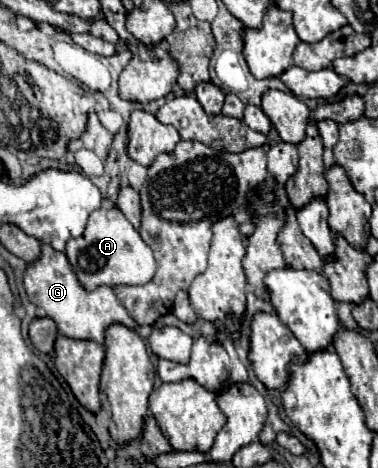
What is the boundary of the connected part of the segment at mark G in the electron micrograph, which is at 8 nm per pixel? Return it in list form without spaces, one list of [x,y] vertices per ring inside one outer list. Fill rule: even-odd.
[[[42,244],[42,256],[40,256],[40,260],[36,260],[36,262],[32,262],[28,266],[28,272],[24,276],[24,288],[26,288],[28,300],[34,306],[42,308],[46,312],[46,316],[56,322],[58,332],[62,336],[68,336],[72,340],[94,340],[94,342],[98,342],[98,344],[104,346],[106,330],[112,324],[122,324],[122,326],[134,330],[144,340],[150,336],[152,328],[136,324],[128,316],[128,312],[124,310],[124,306],[118,302],[118,298],[114,296],[112,288],[100,286],[94,292],[86,292],[84,288],[80,288],[80,282],[76,280],[76,274],[72,272],[72,268],[70,268],[68,258],[64,256],[64,252],[56,252],[48,244]]]

